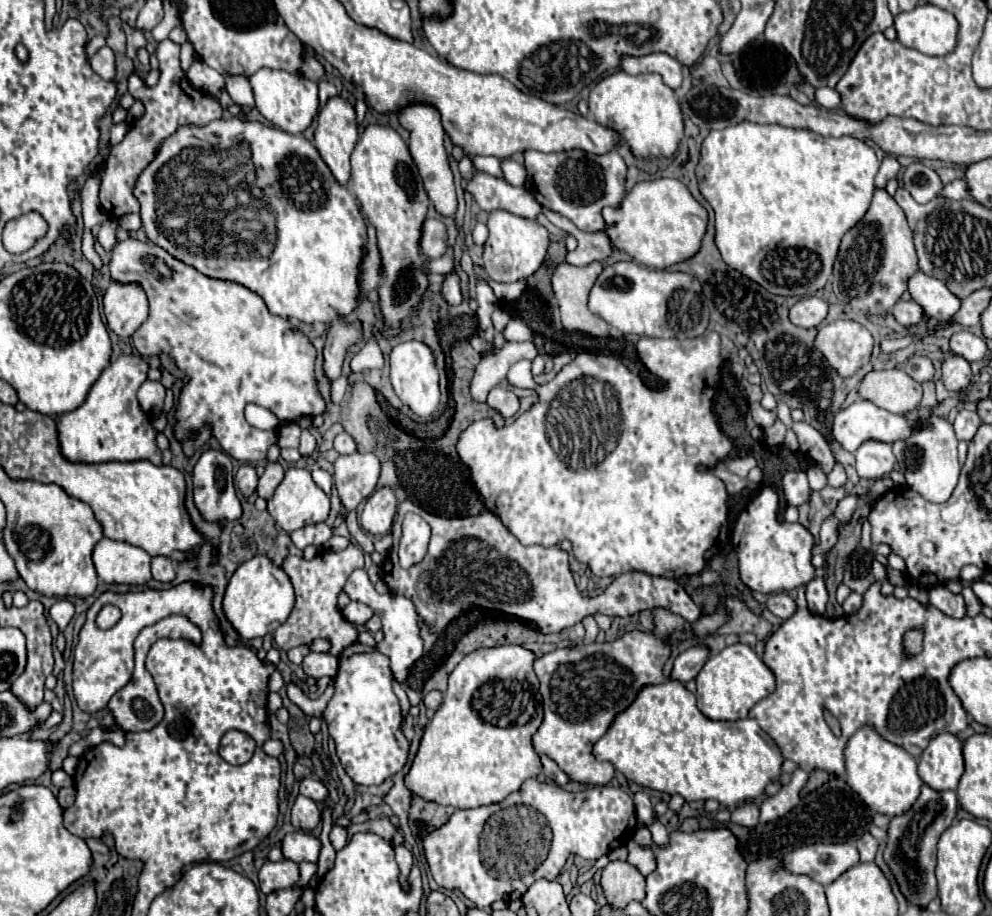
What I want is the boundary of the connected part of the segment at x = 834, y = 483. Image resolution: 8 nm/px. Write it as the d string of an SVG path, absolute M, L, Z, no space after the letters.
M836 463L833 470L827 476L828 485L835 488L842 487L846 480L847 475L844 468L839 463Z

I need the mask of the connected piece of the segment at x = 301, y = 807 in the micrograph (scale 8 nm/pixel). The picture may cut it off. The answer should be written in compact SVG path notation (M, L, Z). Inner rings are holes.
M298 795L294 805L292 805L292 825L294 825L294 829L312 831L318 823L320 823L320 807L312 799Z

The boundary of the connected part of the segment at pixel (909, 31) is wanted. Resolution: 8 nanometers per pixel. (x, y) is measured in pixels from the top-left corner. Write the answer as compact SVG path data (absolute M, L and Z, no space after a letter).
M918 5L894 17L898 41L926 55L948 55L956 47L958 21L936 5Z

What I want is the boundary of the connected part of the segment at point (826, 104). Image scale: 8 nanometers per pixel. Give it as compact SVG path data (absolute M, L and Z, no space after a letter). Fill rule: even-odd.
M824 87L824 89L818 89L816 91L816 103L824 109L838 109L840 107L840 93L836 89L830 89L830 87Z

